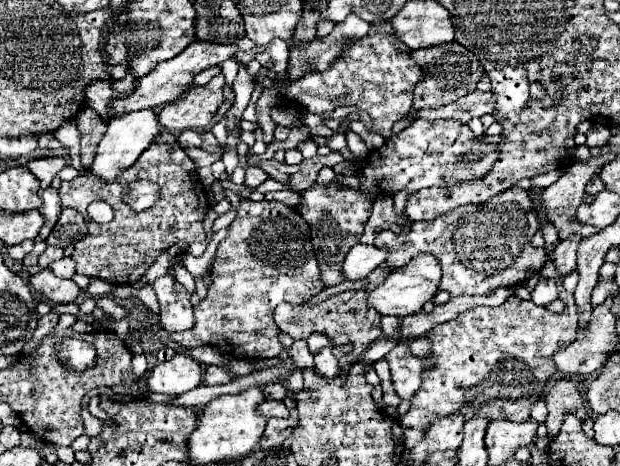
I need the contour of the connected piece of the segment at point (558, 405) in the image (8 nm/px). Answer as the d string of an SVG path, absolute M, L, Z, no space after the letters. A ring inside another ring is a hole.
M568 378L554 380L550 384L550 390L544 400L546 400L548 412L550 412L548 420L546 420L550 438L556 438L566 414L574 414L580 422L584 422L588 418L588 412L582 404L582 398L580 398L580 392L576 390L574 380L568 380Z

